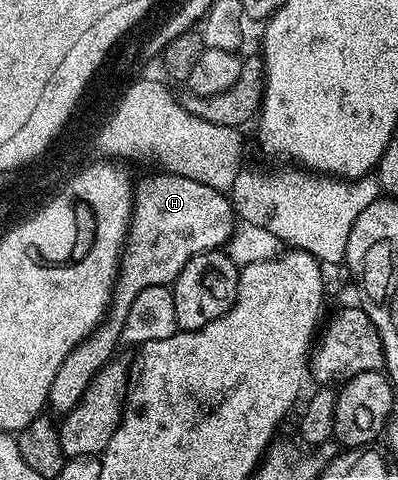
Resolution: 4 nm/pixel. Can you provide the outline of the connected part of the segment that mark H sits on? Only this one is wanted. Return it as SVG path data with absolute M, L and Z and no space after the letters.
M157 173L152 178L144 179L139 186L137 183L133 191L134 206L130 209L130 231L126 234L126 245L122 251L114 292L110 296L110 306L102 318L102 323L79 346L72 348L68 356L64 356L64 364L60 364L50 385L48 402L51 407L62 406L63 411L73 408L82 399L90 381L97 376L104 363L115 357L117 350L114 349L122 342L122 329L128 320L128 308L132 308L132 300L136 300L136 296L140 296L144 288L170 286L180 276L180 272L184 272L184 264L188 264L192 256L225 247L227 240L232 236L236 215L233 204L223 191L182 175Z

